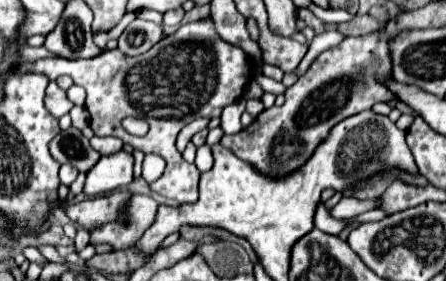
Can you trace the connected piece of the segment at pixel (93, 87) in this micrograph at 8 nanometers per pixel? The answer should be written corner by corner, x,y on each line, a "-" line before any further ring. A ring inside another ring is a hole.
208,17
202,21
182,25
176,33
162,37
144,55
128,57
120,49
112,49
112,51
102,51
98,57
78,59
78,61
68,61
68,59
58,59
58,57
56,59
38,59
32,63
24,63
22,71
44,73
44,75
48,75
50,81
56,81
60,75
70,75
76,85
82,85
86,89
85,107
90,111
92,131
100,137
106,137
106,135
118,137
128,145
132,143
132,147
136,147
144,153
160,155
166,161
166,169
164,169
162,177
158,181
154,181
150,187
152,187
152,191
156,191
164,197
170,197
178,203
194,203
198,199
198,177
200,177
200,171
196,169
196,165
186,163
176,149
176,137
178,137
180,129
198,117
210,117
210,119
220,117
220,113
226,105
230,105
242,97
242,91
252,77
250,57
240,47
234,47
234,45
218,39
214,25
210,23
-
124,117
144,119
150,125
148,133
144,137
130,135
122,127

